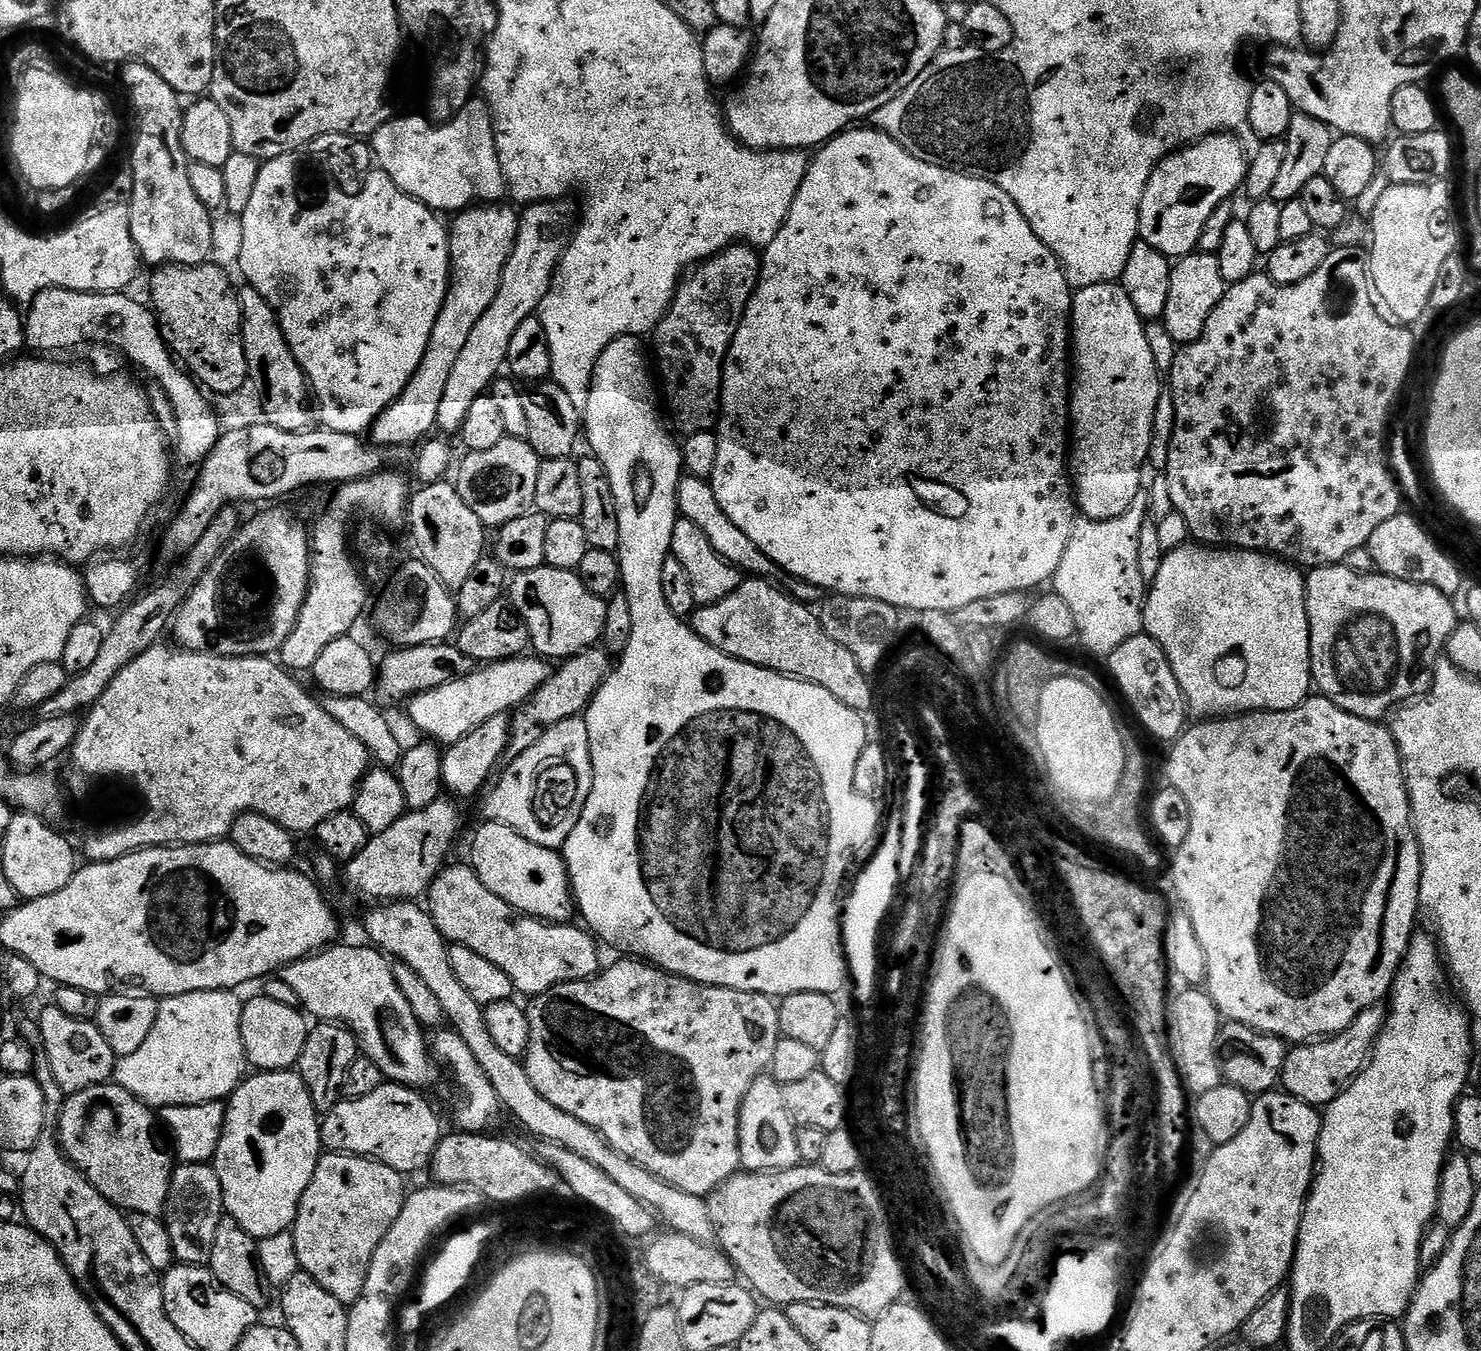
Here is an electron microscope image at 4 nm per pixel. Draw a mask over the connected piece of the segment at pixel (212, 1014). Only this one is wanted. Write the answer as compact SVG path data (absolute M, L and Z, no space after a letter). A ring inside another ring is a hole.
M229 990L163 997L158 1018L154 1018L154 1030L150 1030L146 1042L142 1042L142 1047L134 1050L134 1054L117 1059L114 1083L153 1110L170 1106L198 1106L215 1100L227 1101L250 1068L242 1046L242 1010L245 1001L236 996L239 995Z

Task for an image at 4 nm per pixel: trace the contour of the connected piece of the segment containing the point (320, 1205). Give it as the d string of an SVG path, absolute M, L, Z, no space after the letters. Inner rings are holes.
M328 1152L321 1155L318 1166L314 1170L314 1178L310 1178L310 1186L306 1186L306 1194L302 1194L302 1202L298 1206L296 1223L290 1231L298 1246L298 1262L301 1269L308 1272L338 1302L350 1306L362 1294L362 1286L366 1286L366 1274L370 1270L370 1262L374 1258L374 1250L378 1250L378 1242L386 1238L386 1230L394 1226L394 1218L404 1205L406 1187L405 1177L369 1156L346 1156L343 1152Z

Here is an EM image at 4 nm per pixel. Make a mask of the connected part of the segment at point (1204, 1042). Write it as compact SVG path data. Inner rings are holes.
M1188 986L1183 990L1185 992L1177 996L1175 993L1171 997L1168 1006L1168 1051L1172 1053L1172 1061L1176 1063L1185 1089L1197 1097L1222 1083L1218 1051L1222 1017L1207 991L1196 986Z

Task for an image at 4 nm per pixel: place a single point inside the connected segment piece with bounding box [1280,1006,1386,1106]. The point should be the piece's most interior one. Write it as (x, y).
(1316, 1072)

